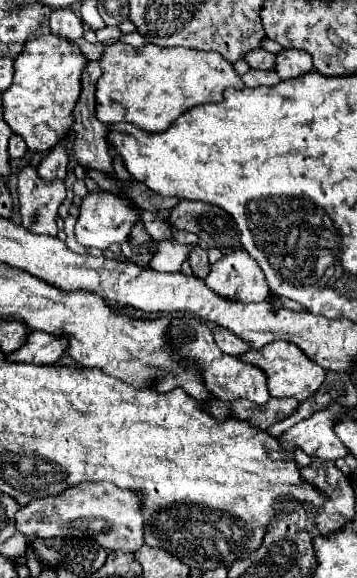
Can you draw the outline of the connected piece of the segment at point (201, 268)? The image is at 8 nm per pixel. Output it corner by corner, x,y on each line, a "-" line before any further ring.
195,246
193,254
191,254
191,258
189,258
189,264
191,264
193,274
195,274
197,278
203,280
205,274
209,274
211,264
209,264
209,260
207,260
207,252
205,252
201,246

